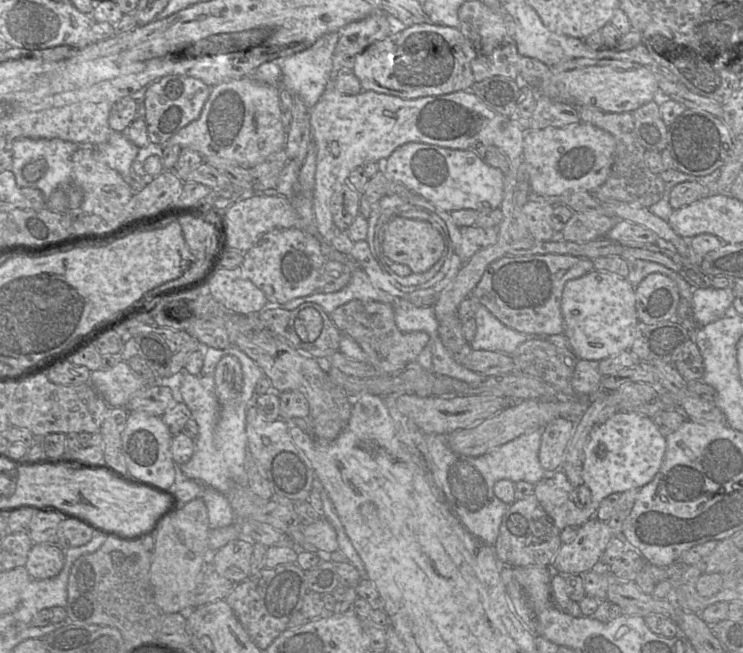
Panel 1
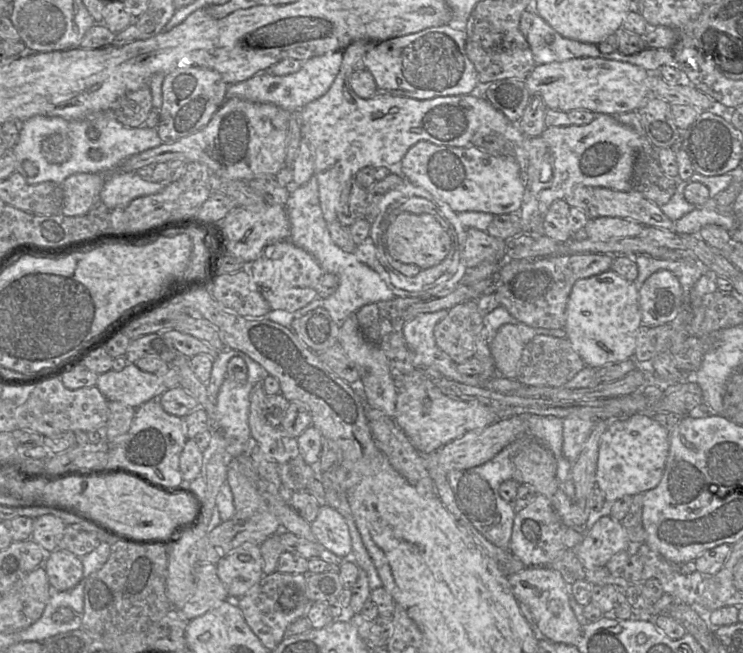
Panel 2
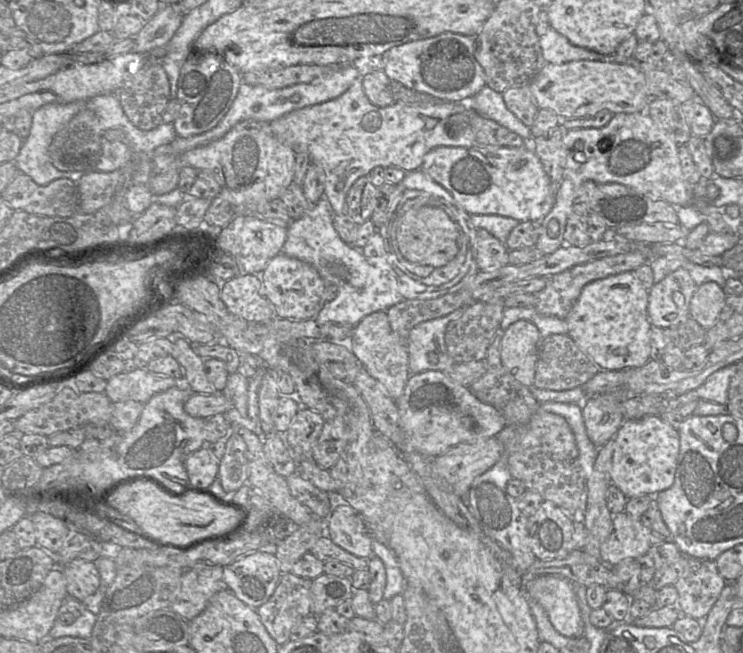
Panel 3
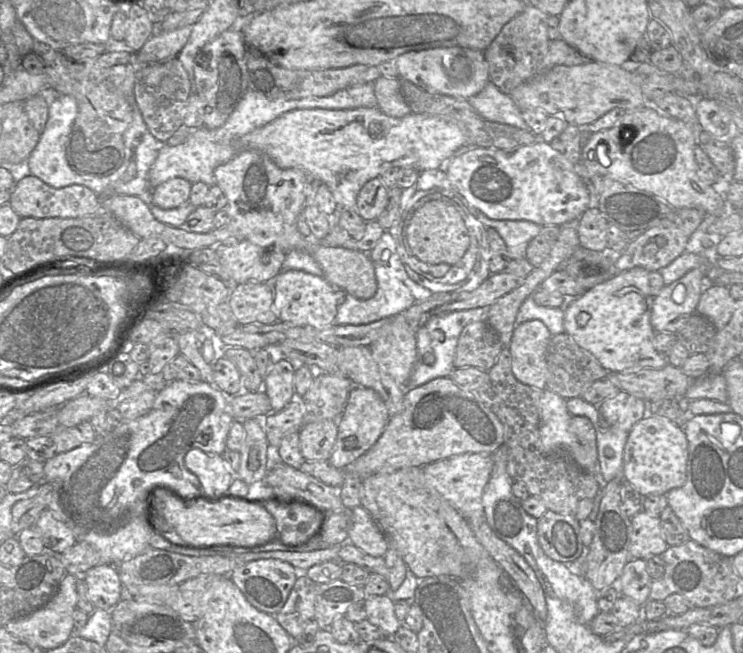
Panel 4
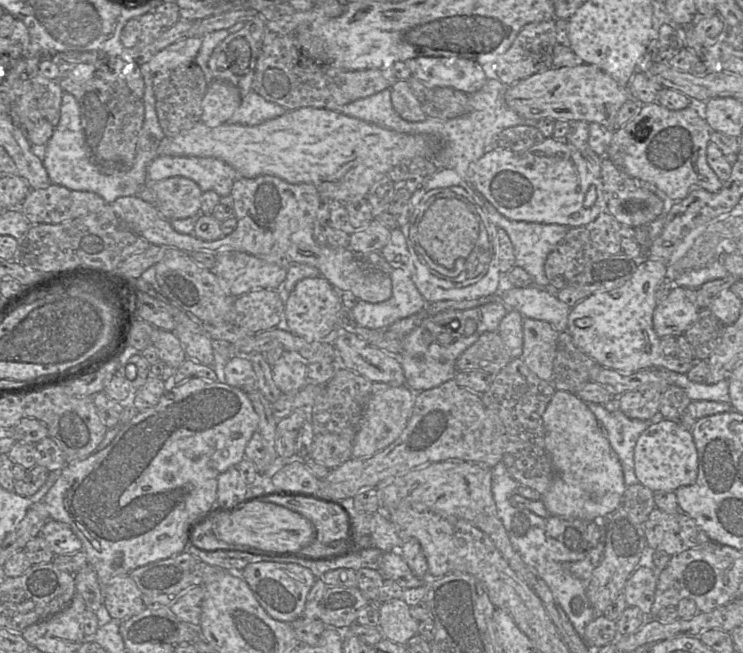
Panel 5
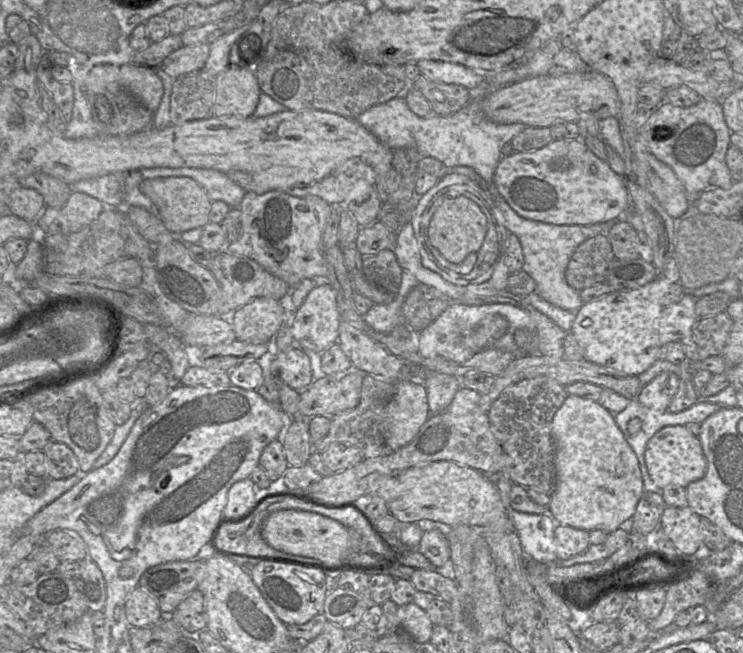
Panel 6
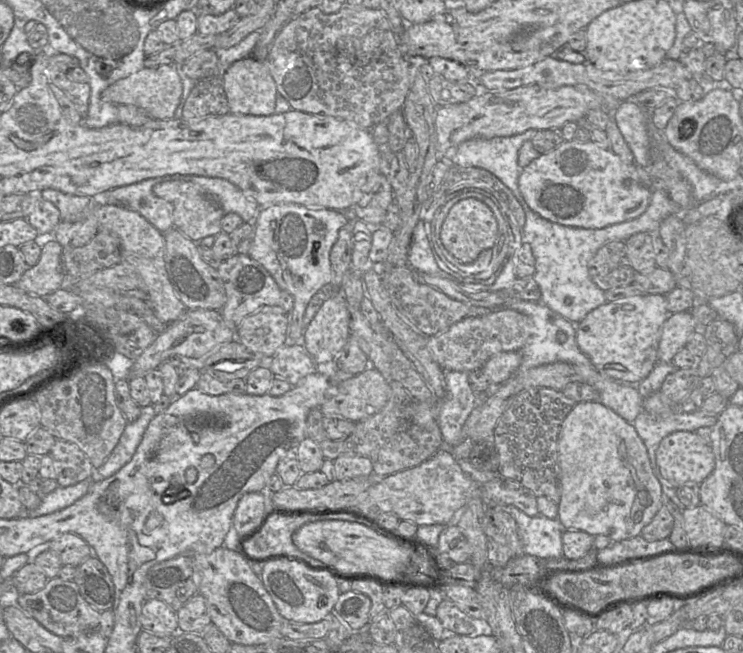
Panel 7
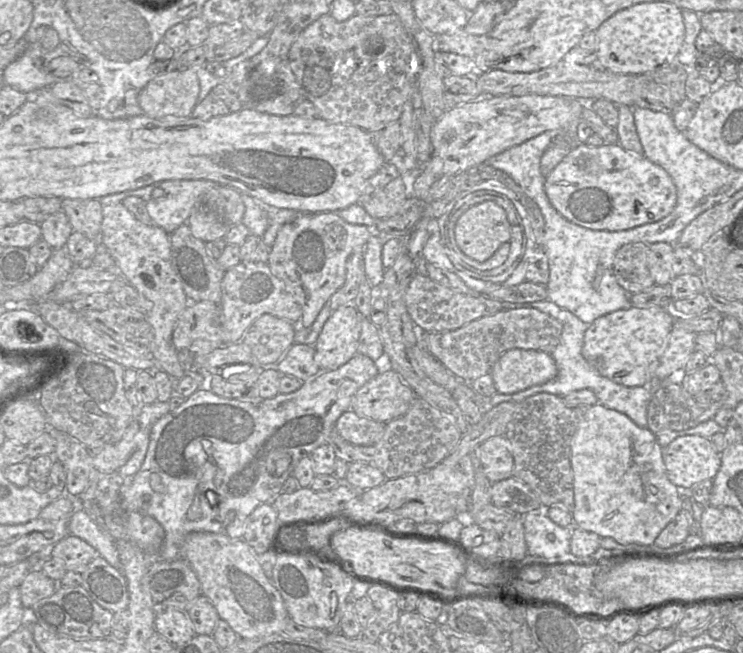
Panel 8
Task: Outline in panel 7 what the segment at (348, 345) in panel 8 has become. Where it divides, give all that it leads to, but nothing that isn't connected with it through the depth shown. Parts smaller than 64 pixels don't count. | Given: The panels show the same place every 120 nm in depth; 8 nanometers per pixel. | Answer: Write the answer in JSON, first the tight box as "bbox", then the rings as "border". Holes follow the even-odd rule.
{"bbox":[300,289,349,364],"border":[[[339,289],[322,304],[304,328],[300,342],[317,364],[334,361],[349,338],[347,302]]]}

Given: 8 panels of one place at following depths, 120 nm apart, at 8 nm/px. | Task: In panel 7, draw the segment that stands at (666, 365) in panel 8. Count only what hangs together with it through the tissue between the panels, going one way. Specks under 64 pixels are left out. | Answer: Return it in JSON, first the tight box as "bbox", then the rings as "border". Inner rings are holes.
{"bbox":[658,311,696,363],"border":[[[691,311],[669,314],[661,332],[658,361],[671,363],[696,329]]]}

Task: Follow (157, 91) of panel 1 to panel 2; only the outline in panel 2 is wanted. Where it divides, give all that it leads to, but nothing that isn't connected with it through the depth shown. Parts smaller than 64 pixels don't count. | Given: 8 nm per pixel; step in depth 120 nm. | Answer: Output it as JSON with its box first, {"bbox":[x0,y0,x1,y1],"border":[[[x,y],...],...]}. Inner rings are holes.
{"bbox":[156,66,228,143],"border":[[[191,66],[175,69],[164,76],[162,106],[156,127],[163,143],[172,143],[204,128],[226,100],[228,84],[215,70]]]}

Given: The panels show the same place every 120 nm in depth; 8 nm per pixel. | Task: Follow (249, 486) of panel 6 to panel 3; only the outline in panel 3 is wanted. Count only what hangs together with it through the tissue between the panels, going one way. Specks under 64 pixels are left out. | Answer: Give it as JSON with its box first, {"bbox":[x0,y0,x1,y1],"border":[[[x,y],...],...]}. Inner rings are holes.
{"bbox":[183,447,220,490],"border":[[[202,447],[183,458],[190,486],[206,490],[217,479],[220,460],[207,448]]]}

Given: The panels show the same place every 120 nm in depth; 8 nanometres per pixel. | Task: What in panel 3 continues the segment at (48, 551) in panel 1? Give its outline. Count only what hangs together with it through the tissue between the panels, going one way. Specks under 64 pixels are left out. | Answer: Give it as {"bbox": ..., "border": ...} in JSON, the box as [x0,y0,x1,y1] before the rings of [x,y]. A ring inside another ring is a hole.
{"bbox":[61,559,100,602],"border":[[[75,559],[61,568],[68,596],[82,602],[100,587],[100,575],[93,562]]]}

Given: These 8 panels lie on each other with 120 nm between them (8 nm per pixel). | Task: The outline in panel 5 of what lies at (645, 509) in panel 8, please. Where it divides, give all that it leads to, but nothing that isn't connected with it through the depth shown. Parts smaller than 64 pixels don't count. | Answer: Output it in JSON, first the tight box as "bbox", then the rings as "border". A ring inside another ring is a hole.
{"bbox":[542,390,625,521],"border":[[[556,390],[543,414],[544,441],[554,479],[542,501],[550,515],[598,521],[613,512],[625,493],[623,469],[599,421],[575,393]]]}

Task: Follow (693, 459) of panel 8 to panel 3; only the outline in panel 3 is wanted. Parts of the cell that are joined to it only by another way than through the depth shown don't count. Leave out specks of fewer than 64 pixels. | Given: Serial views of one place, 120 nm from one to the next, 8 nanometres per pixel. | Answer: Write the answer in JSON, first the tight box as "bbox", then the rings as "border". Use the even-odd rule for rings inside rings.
{"bbox":[610,415,680,497],"border":[[[649,415],[625,420],[613,437],[613,442],[610,480],[626,497],[656,496],[673,485],[680,437],[678,430],[663,421],[660,416]]]}

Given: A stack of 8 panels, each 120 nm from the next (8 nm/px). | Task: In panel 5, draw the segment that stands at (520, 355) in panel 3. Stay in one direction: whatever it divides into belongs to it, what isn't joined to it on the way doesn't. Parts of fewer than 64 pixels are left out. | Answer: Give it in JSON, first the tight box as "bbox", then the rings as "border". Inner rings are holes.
{"bbox":[520,319,559,384],"border":[[[523,319],[523,352],[520,358],[535,375],[551,384],[559,334],[546,321]]]}

